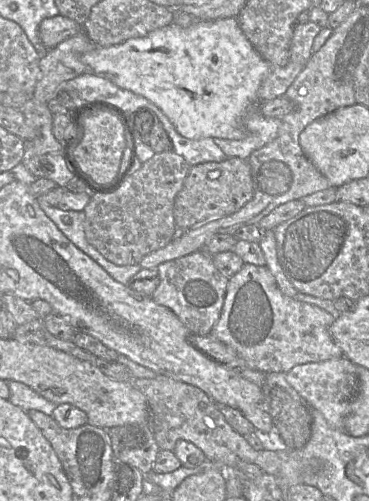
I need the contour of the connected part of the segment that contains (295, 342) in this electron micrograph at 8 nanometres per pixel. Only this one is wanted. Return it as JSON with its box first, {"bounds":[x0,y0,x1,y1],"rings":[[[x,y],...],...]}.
{"bounds":[210,264,343,374],"rings":[[[244,264],[238,273],[229,278],[221,315],[210,335],[233,348],[248,369],[264,374],[288,373],[299,365],[343,357],[341,348],[329,331],[334,321],[335,317],[327,311],[284,295],[266,266]]]}

